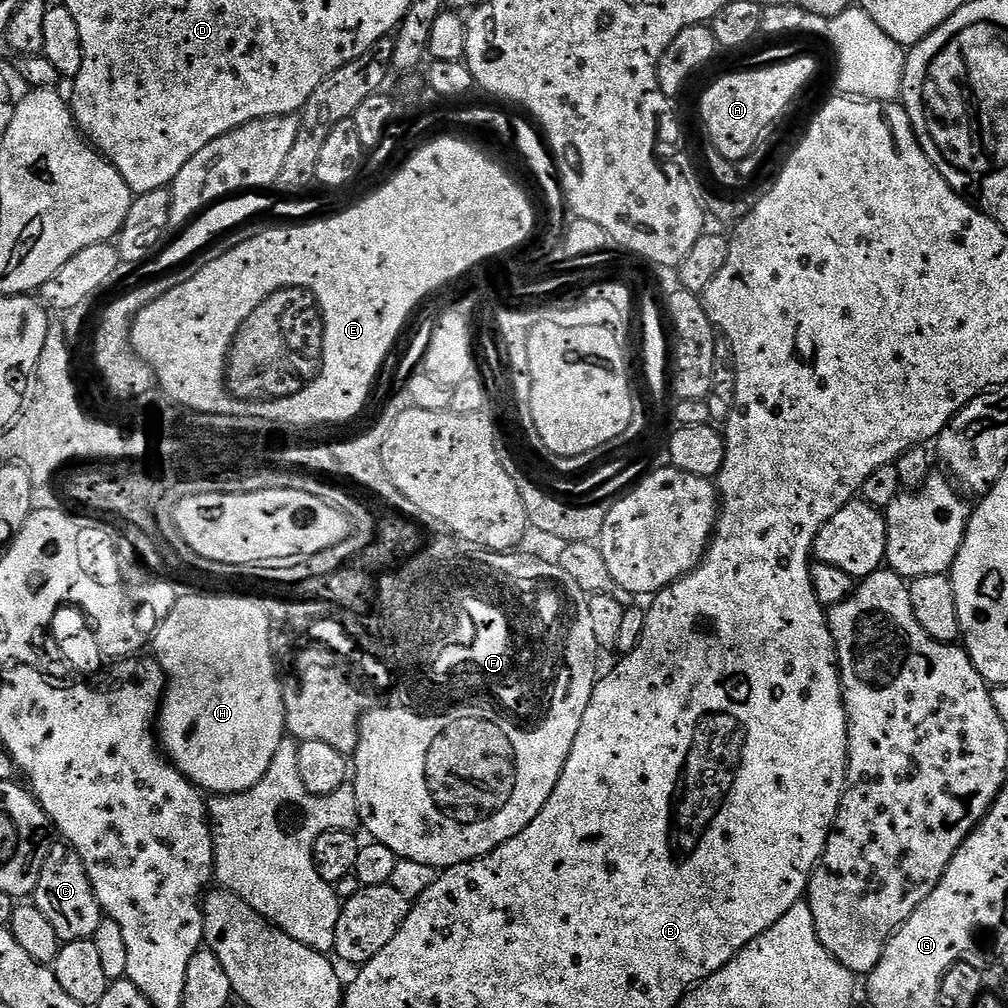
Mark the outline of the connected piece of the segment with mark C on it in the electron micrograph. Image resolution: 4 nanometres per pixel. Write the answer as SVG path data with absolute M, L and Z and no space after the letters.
M63 842L53 843L48 849L42 862L42 870L38 874L34 903L38 910L42 910L46 922L54 926L54 934L58 934L62 942L91 940L102 919L100 903L97 902L94 890L90 886L90 878L86 874L80 855Z

